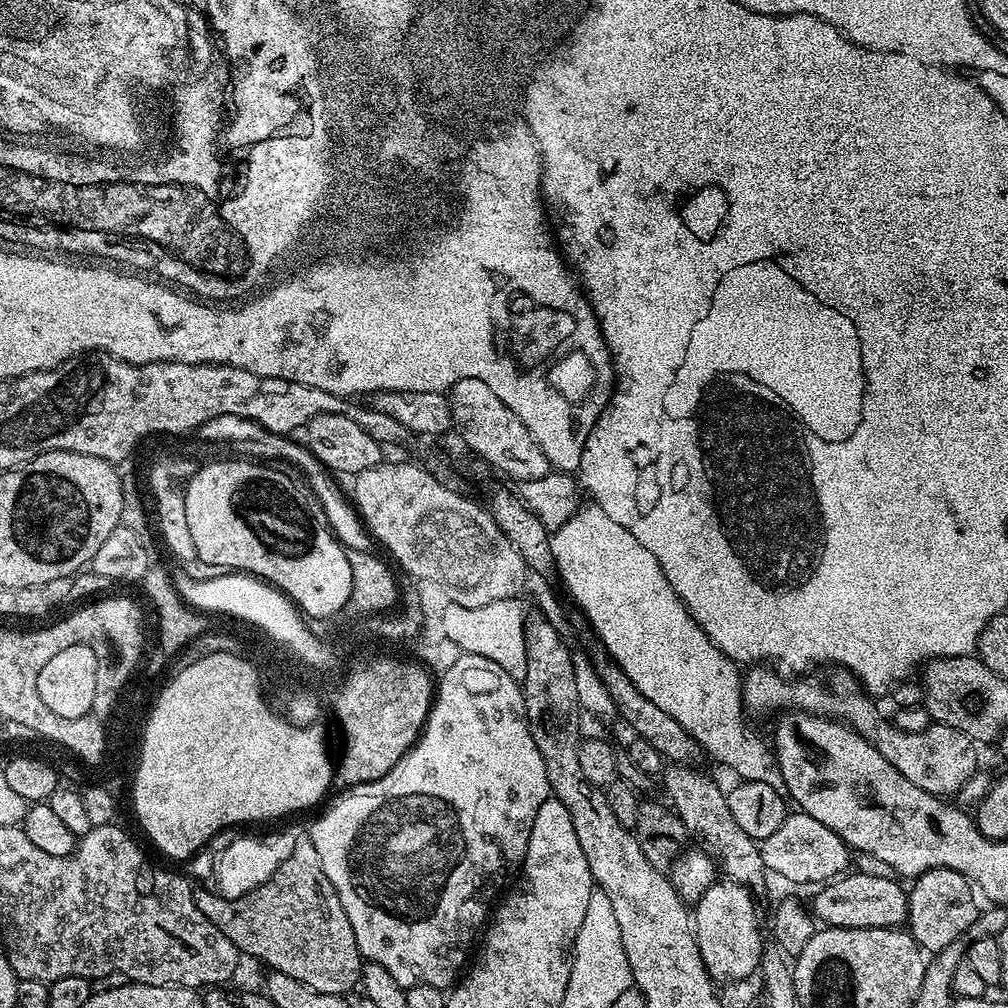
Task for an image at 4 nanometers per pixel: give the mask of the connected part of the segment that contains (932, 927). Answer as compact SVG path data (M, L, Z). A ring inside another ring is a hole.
M935 868L915 877L907 889L907 931L925 953L935 954L950 945L966 930L978 915L977 893L973 885L962 874L949 868Z

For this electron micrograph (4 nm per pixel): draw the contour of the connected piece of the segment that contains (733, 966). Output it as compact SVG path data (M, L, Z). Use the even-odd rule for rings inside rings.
M724 878L712 884L694 906L692 917L696 943L709 976L717 983L737 982L759 969L764 946L752 896L751 889Z

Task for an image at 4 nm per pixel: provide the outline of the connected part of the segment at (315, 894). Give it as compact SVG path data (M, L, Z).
M307 834L297 835L294 850L266 882L250 890L241 897L227 900L212 892L208 886L197 887L192 893L194 902L230 942L245 957L253 956L265 964L265 969L281 972L290 978L298 978L298 982L306 982L310 990L318 990L318 994L334 994L344 996L360 982L362 957L358 950L358 942L354 938L354 930L350 930L350 918L346 918L346 910L342 910L342 902L330 882L326 878L326 870L322 870L322 858L318 858L318 850L314 850L314 842Z

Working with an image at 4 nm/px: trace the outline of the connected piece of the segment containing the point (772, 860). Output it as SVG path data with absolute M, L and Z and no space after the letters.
M799 810L789 813L782 826L762 840L759 845L765 869L794 884L828 882L841 875L849 867L847 864L850 849L845 841L838 838L818 819Z

